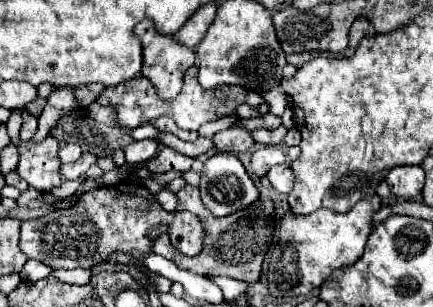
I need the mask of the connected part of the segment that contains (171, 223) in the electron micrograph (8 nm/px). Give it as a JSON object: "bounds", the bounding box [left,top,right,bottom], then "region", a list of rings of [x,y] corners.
{"bounds":[19,180,205,268],"region":[[[137,180],[97,188],[83,194],[71,208],[55,210],[37,220],[25,220],[21,224],[19,246],[27,258],[39,260],[51,268],[91,268],[113,252],[131,254],[137,266],[141,266],[139,254],[149,254],[149,234],[161,224],[167,226],[171,244],[185,256],[197,256],[203,250],[205,228],[201,220],[191,212],[165,212],[155,194]]]}

